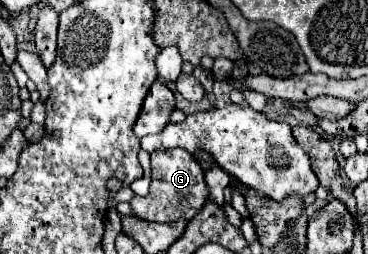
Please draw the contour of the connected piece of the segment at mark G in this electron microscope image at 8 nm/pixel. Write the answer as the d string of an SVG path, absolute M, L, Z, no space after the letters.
M181 148L157 150L151 154L151 190L147 196L135 196L129 204L137 218L149 222L177 222L191 220L207 200L207 186L203 180L203 170L195 158Z

